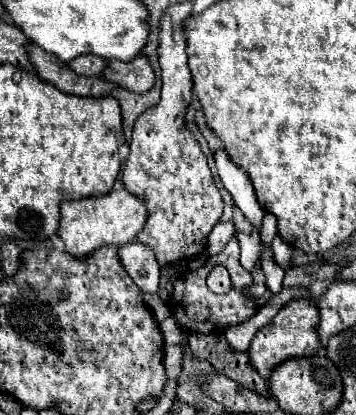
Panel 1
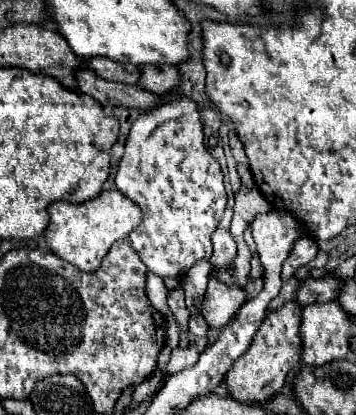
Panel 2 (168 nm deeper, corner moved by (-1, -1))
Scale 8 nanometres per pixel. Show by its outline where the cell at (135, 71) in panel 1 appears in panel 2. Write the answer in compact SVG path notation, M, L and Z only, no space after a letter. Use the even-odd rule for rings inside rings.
M145 65L139 69L141 69L141 75L139 75L137 85L155 93L155 95L165 93L179 85L179 71L173 65L155 65L155 67Z

